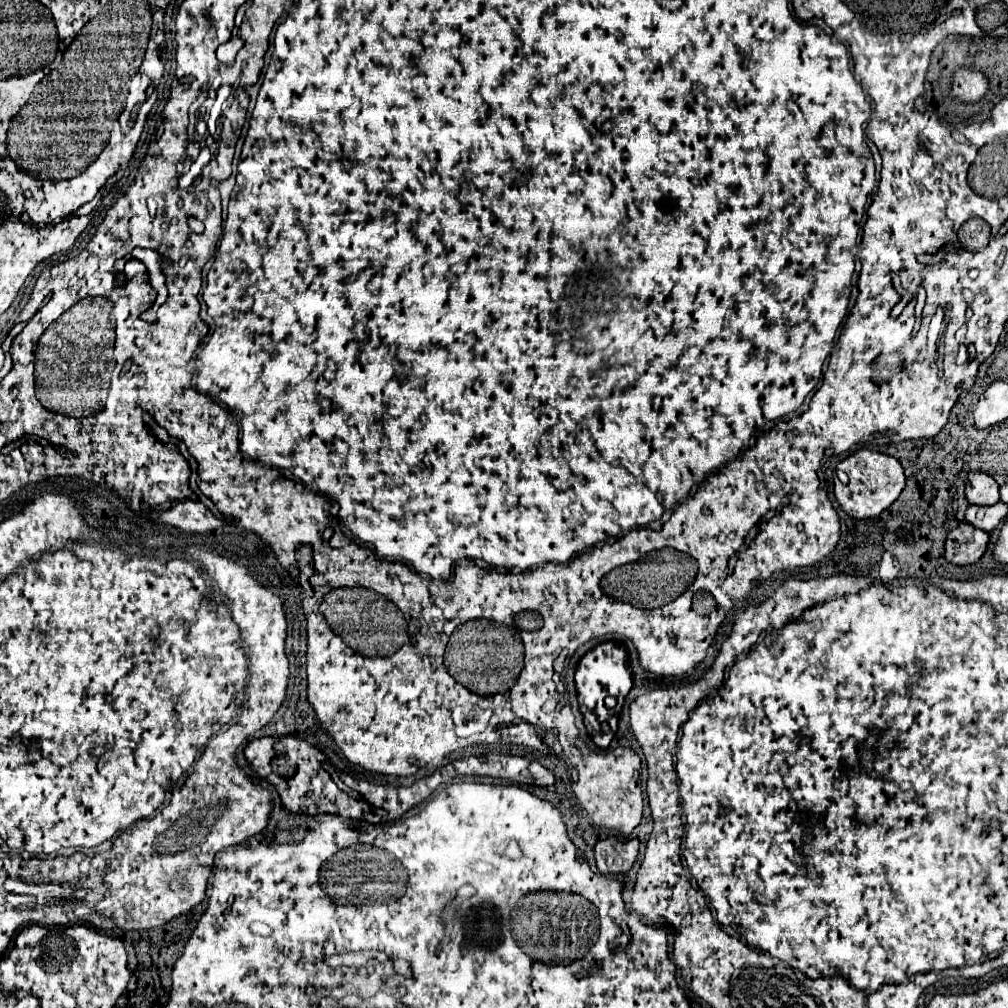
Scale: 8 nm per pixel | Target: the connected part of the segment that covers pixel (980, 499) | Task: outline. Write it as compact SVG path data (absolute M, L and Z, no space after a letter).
M971 472L965 486L965 496L969 504L997 504L999 484L983 472Z

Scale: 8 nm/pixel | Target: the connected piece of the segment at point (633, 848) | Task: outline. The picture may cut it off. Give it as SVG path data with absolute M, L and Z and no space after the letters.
M613 836L597 842L594 855L598 871L603 874L625 873L635 864L639 840L615 840Z

